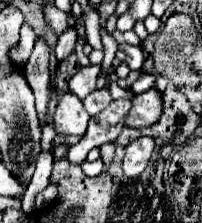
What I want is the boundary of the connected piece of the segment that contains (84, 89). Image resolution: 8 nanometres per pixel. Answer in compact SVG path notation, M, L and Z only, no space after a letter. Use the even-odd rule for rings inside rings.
M84 67L80 69L72 79L70 79L70 93L74 93L78 99L86 99L94 89L96 89L96 79L98 79L100 67Z

